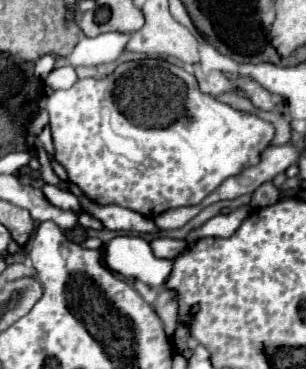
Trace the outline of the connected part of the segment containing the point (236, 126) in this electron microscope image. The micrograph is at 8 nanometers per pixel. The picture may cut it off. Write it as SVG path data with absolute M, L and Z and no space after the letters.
M140 60L140 62L124 62L120 66L116 66L116 70L104 78L104 80L96 80L96 78L84 78L78 80L72 88L68 90L54 90L54 94L42 98L40 102L42 108L46 108L46 112L50 114L50 128L52 128L52 140L56 142L56 162L60 162L66 172L68 172L68 180L72 184L76 184L84 196L88 196L92 202L96 204L118 204L122 208L134 210L146 218L154 218L170 208L180 208L180 206L198 206L202 202L202 198L206 194L210 194L212 190L216 190L226 178L236 176L242 168L252 166L260 160L260 152L270 144L272 136L274 136L274 128L270 122L260 120L254 114L248 112L238 112L228 104L218 102L216 98L202 94L198 88L198 82L192 74L188 74L184 68L178 68L174 64L168 64L164 60Z

